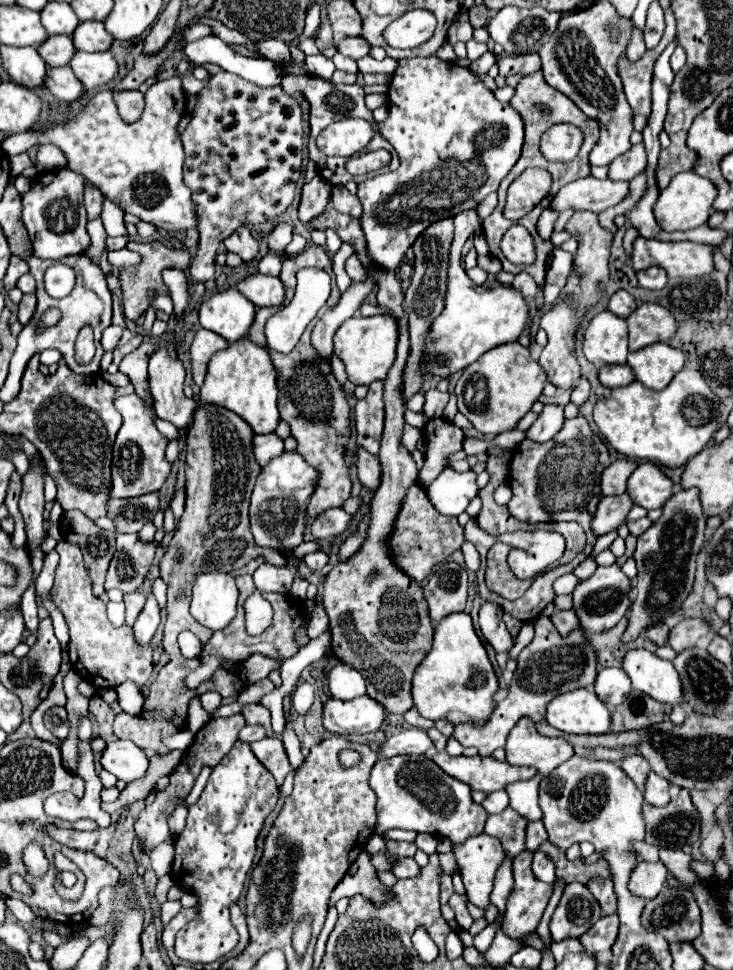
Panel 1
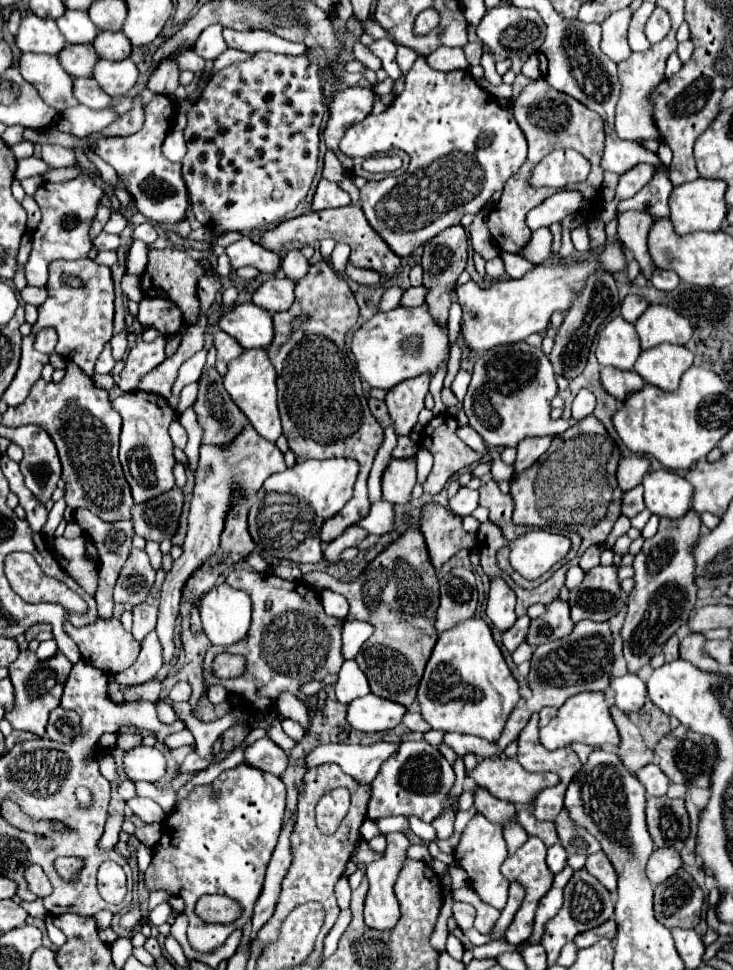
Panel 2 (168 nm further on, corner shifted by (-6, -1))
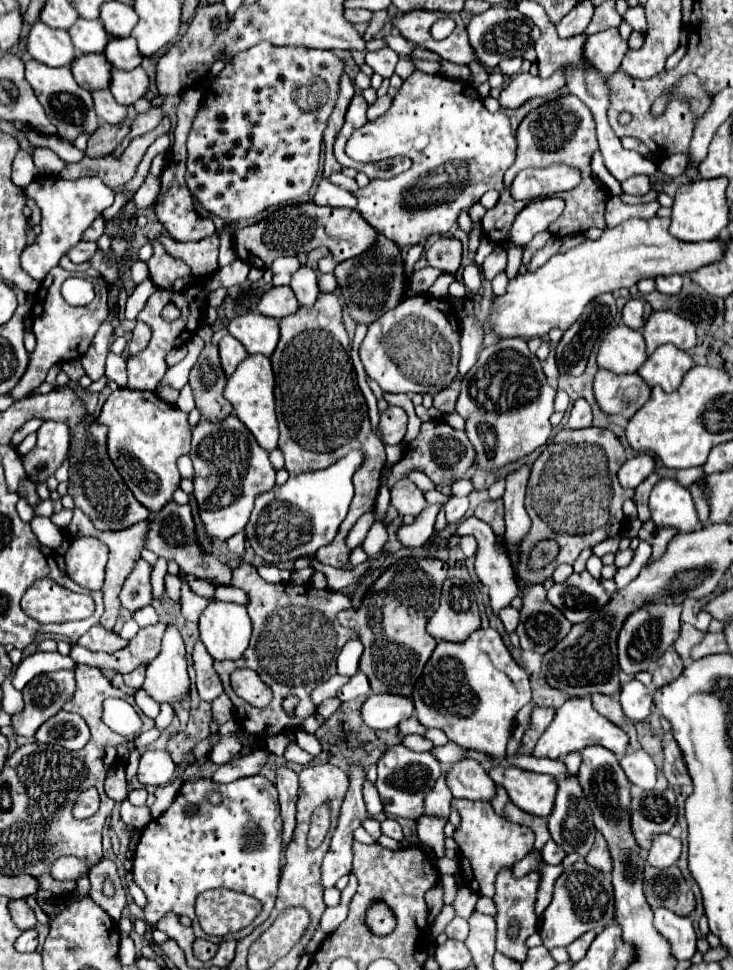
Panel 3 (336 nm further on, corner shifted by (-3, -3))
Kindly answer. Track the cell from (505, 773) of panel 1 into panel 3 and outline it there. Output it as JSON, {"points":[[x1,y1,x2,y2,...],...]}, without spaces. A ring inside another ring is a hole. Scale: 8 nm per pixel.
{"points":[[495,765,491,767,489,777,497,787,503,787,507,791,509,799,519,809,529,811,531,815,549,817,557,793,557,781,551,779,551,775]]}

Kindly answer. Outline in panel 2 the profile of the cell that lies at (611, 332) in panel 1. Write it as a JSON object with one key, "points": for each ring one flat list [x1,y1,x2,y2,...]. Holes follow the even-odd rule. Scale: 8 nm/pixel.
{"points":[[622,317,612,319,598,337,596,357,600,365,610,365,622,371,630,371,642,353,636,329]]}

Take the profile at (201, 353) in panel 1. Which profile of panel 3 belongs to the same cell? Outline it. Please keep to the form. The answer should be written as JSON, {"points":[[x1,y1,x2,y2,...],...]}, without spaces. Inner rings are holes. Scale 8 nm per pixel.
{"points":[[225,335,219,343,219,357,221,357,221,367,225,375,231,377,231,373,241,363,241,359,247,357,247,351,243,351,243,345,237,339,231,339,231,335]]}

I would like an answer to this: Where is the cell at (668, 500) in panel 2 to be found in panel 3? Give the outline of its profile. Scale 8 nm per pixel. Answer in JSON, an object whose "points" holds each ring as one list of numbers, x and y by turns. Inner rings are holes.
{"points":[[661,479,653,487,649,511,657,525,677,527,679,531,693,531,693,527,699,523,691,493,675,479]]}

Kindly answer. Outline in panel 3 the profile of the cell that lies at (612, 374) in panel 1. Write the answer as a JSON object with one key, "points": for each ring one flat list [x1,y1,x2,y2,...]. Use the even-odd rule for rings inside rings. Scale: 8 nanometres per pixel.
{"points":[[599,369,595,375,595,399,607,415,623,415,629,419,641,409,651,393,651,387,639,375,615,375]]}

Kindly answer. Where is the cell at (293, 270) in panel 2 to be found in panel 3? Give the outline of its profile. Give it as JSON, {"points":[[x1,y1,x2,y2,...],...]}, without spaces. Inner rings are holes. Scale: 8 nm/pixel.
{"points":[[301,265,291,275,291,289,295,291,295,297,299,305,311,305,317,299,319,287,317,287,317,275,309,265]]}

